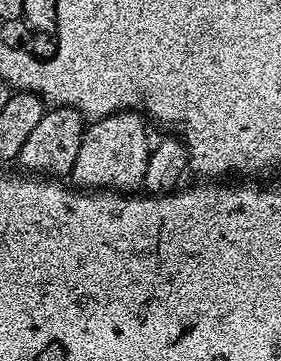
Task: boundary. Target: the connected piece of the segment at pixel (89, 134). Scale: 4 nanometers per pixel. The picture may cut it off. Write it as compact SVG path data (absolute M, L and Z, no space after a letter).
M136 111L112 113L109 117L93 120L91 124L85 128L82 147L78 147L78 159L74 159L74 167L70 174L71 184L84 191L139 190L144 184L144 176L146 175L150 152L148 129L144 126L143 120L145 121L145 118Z

